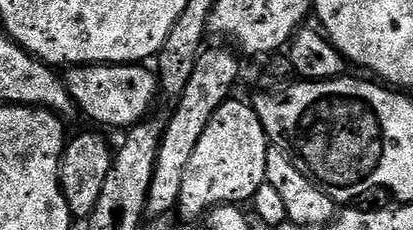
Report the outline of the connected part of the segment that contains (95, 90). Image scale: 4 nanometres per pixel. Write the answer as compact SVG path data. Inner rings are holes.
M93 63L82 67L68 67L62 78L73 104L86 118L101 123L96 124L101 128L127 129L149 118L151 111L148 110L158 96L158 75L149 67L134 63Z

